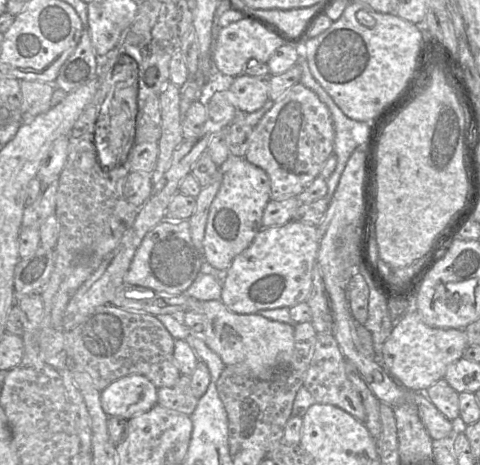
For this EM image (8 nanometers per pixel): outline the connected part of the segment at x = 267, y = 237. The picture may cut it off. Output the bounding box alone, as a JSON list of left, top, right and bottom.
[221,220,318,314]

